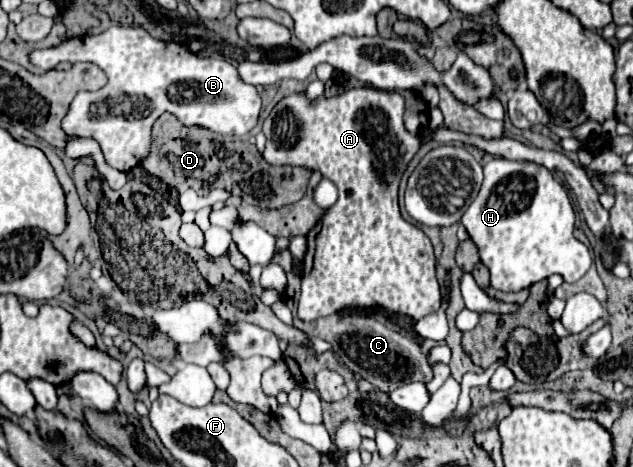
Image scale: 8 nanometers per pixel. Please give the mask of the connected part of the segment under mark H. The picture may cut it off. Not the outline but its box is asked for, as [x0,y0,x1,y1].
[462,158,590,292]

